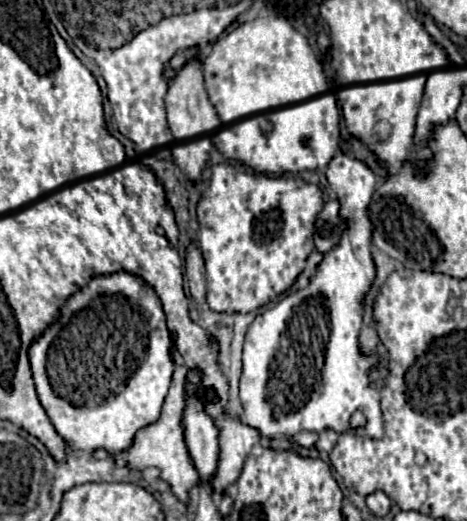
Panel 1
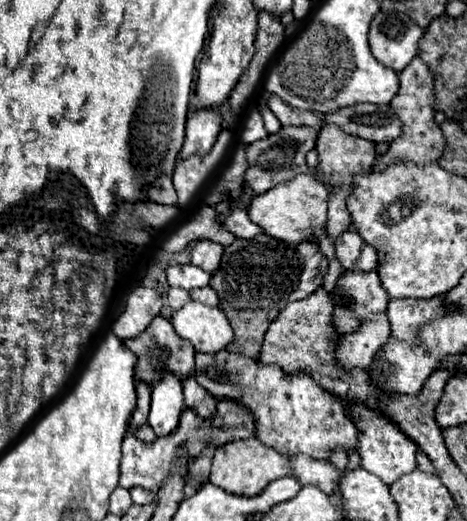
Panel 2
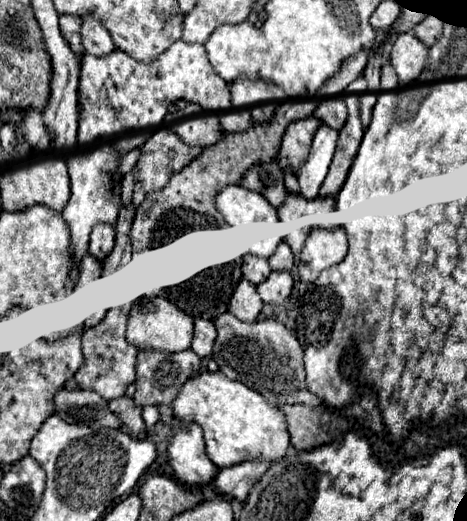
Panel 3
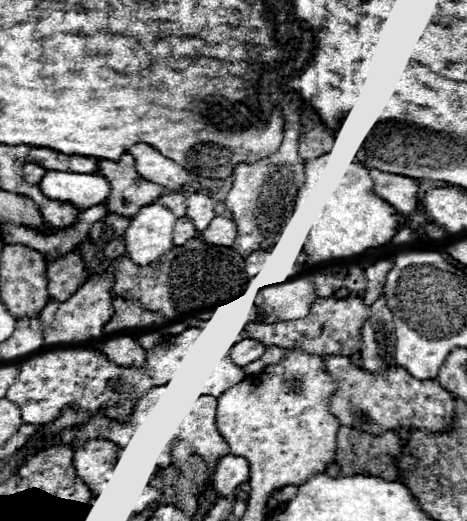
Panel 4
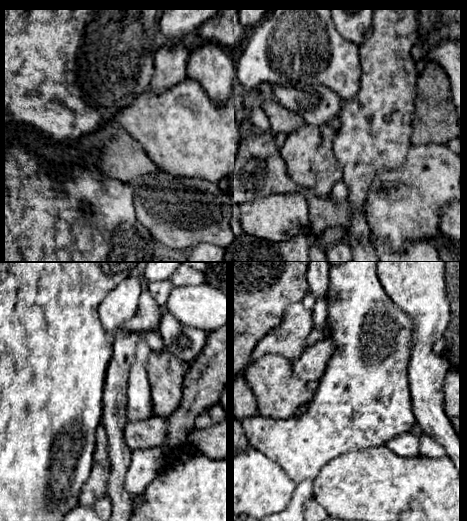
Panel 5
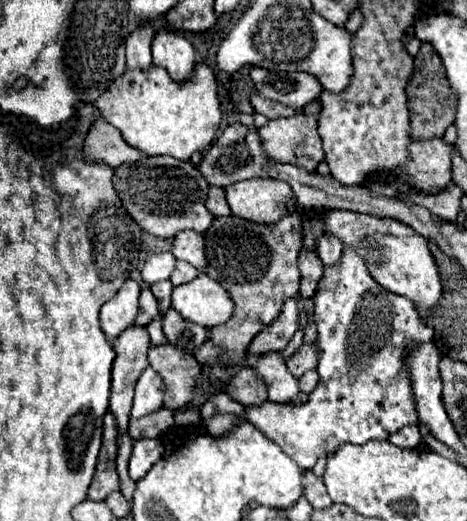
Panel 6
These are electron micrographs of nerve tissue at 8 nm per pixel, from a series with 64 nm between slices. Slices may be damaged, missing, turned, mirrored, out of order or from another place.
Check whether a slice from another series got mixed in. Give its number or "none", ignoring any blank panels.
1

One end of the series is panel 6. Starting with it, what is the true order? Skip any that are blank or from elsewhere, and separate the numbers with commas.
6, 5, 3, 4, 2

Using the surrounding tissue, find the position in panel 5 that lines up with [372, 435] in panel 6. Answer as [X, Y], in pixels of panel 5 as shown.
[369, 440]

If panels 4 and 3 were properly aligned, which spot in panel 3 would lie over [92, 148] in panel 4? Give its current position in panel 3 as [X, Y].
[349, 187]

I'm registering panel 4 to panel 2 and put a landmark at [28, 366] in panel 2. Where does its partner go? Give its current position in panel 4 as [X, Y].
[117, 18]

